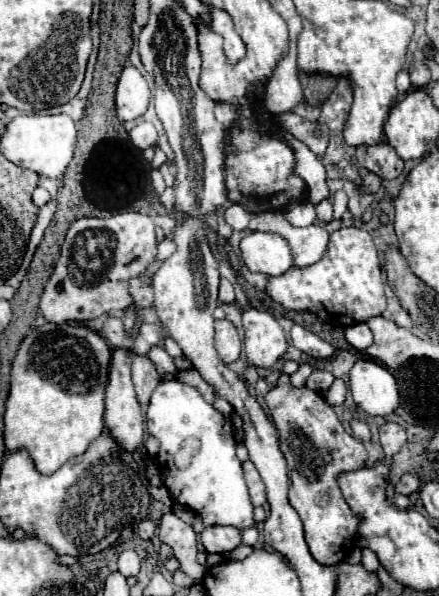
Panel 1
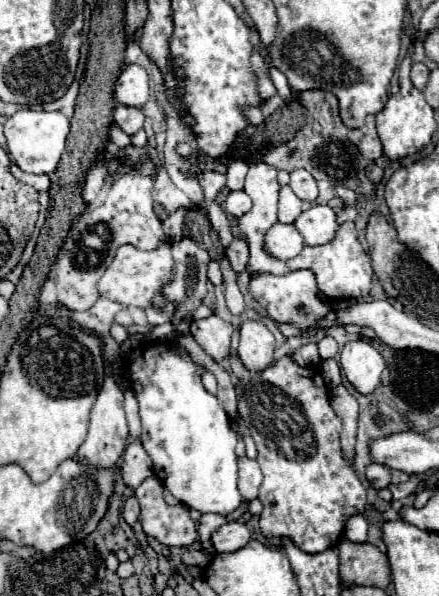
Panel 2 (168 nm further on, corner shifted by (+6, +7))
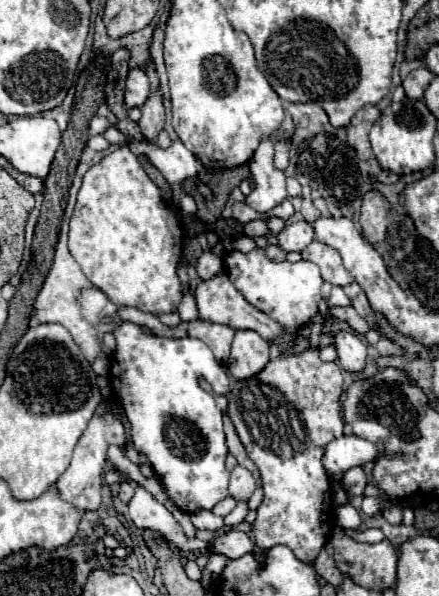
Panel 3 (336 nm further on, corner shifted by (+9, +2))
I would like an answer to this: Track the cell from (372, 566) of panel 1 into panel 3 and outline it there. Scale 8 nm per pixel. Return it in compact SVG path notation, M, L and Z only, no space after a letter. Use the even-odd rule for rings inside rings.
M334 505L334 517L336 517L336 523L344 529L358 529L360 527L360 515L358 511L352 507L352 505Z

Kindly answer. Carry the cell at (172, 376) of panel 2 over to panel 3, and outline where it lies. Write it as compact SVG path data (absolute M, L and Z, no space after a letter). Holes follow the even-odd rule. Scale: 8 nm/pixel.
M122 321L112 329L116 337L116 353L112 357L112 387L118 401L130 421L132 443L138 453L144 453L156 475L160 477L168 497L178 505L180 511L194 513L198 509L212 509L220 499L228 495L230 473L224 467L228 455L224 431L222 431L222 413L216 407L216 397L228 393L228 375L222 363L218 363L206 343L192 337L158 337L146 333L140 325ZM198 377L204 377L210 383L210 391L204 391L198 385Z

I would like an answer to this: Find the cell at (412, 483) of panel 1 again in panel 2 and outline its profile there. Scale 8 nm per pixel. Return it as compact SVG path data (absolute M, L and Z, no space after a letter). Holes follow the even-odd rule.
M371 464L367 468L367 478L369 478L371 486L377 490L387 488L391 484L391 472L383 464Z

